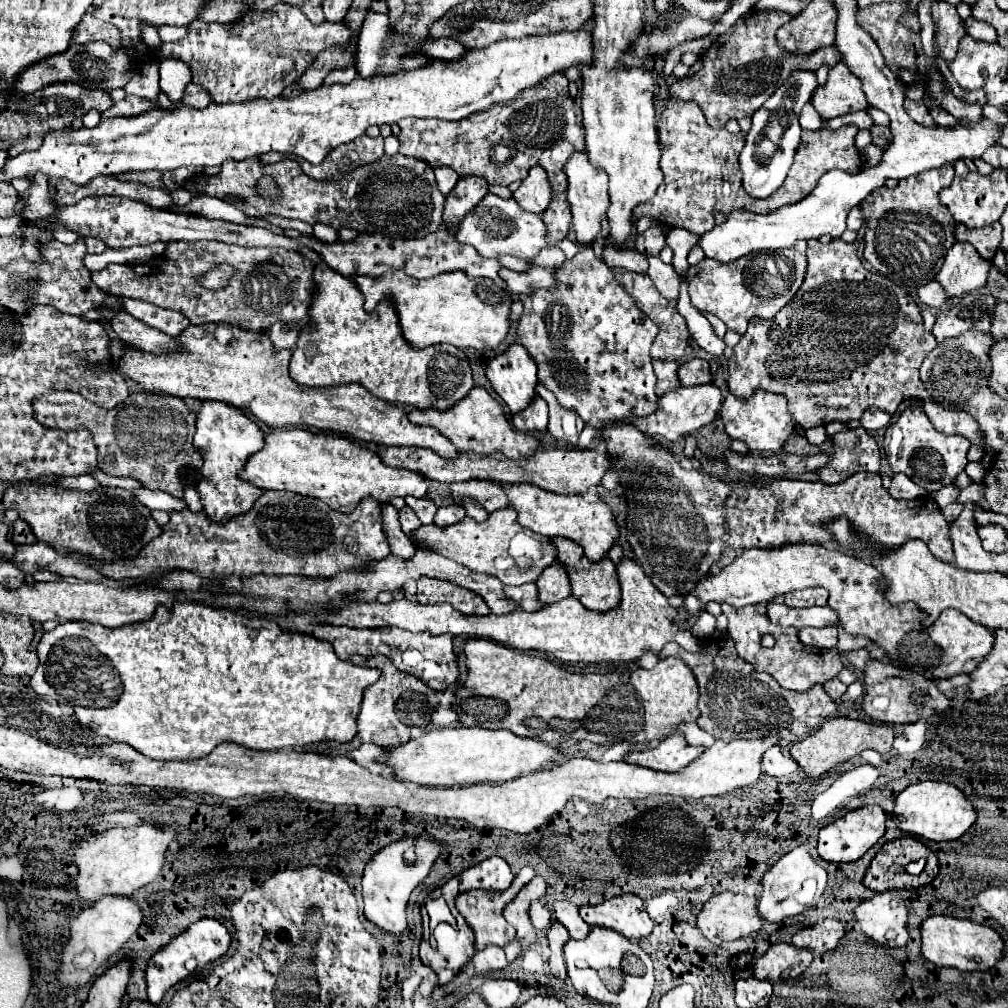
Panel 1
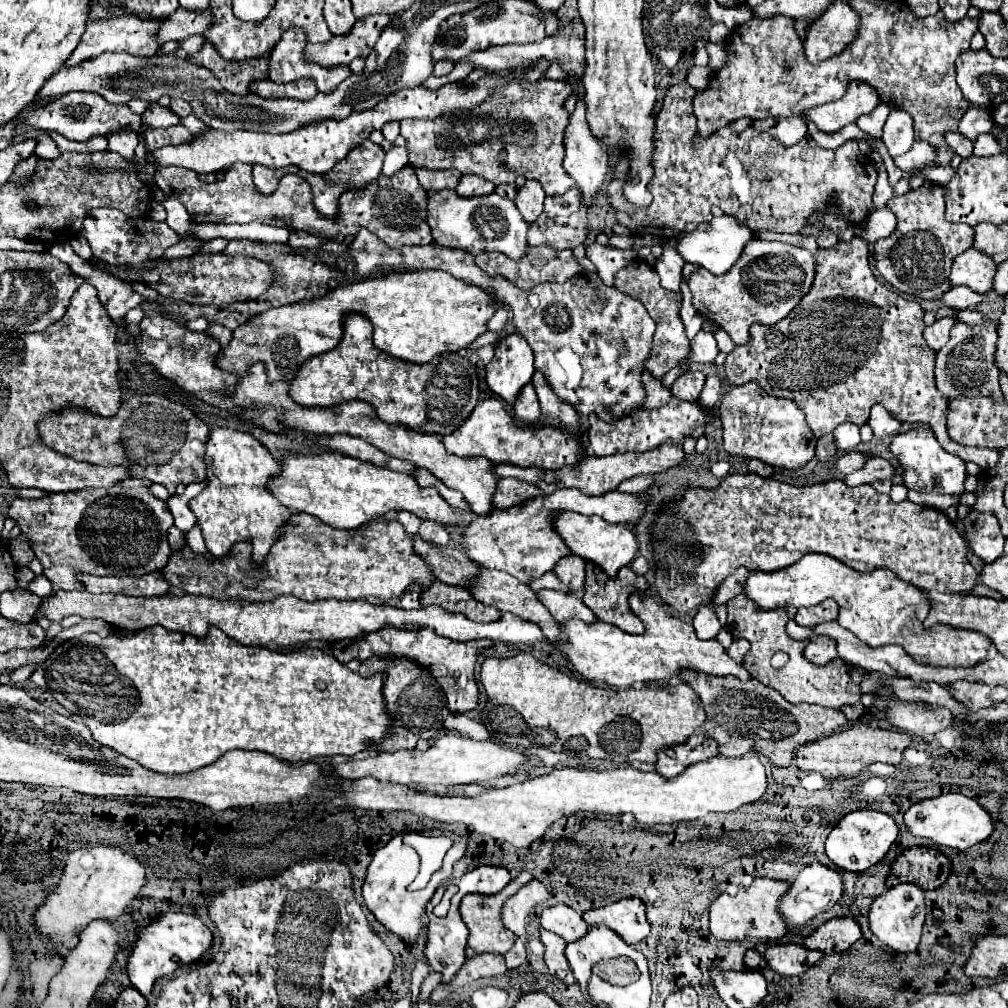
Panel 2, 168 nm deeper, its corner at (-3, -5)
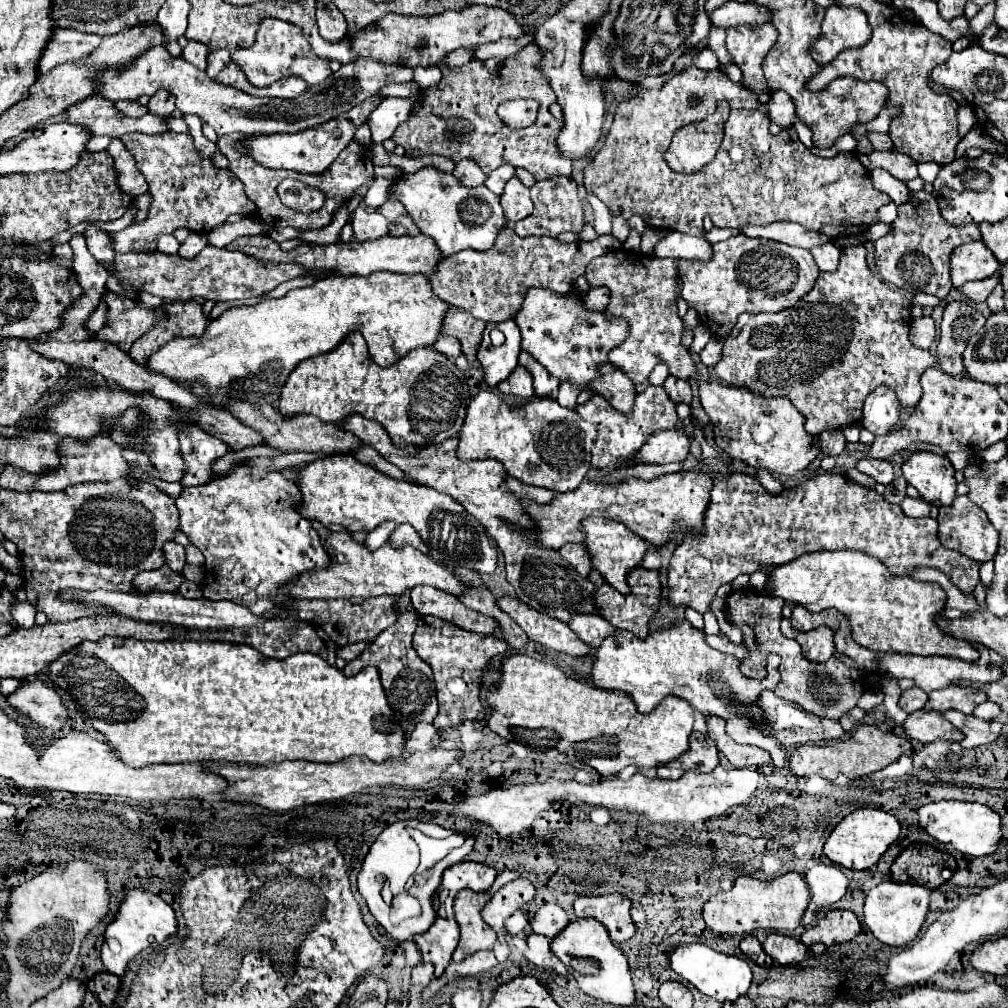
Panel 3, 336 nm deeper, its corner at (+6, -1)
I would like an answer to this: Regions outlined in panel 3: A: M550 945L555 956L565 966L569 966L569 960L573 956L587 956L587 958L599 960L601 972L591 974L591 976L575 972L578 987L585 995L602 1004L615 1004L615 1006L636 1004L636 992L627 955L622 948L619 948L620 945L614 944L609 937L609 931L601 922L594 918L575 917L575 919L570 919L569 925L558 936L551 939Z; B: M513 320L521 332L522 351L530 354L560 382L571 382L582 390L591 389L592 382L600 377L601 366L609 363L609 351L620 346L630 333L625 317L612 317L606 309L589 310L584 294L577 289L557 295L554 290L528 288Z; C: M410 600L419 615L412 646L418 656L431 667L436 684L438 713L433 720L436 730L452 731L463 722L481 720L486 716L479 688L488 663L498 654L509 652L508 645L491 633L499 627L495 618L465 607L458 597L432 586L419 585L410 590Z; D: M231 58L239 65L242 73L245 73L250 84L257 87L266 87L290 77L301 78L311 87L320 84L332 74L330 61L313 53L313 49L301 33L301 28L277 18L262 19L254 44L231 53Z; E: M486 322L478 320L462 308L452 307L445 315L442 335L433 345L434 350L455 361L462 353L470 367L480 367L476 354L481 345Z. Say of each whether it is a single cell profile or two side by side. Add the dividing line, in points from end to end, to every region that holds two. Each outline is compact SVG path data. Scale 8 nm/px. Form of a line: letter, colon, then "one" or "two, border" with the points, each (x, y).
A: one
B: one
C: two, border (419, 615), (433, 615), (451, 621), (470, 632), (490, 635)
D: one
E: two, border (442, 335), (454, 336), (460, 342), (462, 352)

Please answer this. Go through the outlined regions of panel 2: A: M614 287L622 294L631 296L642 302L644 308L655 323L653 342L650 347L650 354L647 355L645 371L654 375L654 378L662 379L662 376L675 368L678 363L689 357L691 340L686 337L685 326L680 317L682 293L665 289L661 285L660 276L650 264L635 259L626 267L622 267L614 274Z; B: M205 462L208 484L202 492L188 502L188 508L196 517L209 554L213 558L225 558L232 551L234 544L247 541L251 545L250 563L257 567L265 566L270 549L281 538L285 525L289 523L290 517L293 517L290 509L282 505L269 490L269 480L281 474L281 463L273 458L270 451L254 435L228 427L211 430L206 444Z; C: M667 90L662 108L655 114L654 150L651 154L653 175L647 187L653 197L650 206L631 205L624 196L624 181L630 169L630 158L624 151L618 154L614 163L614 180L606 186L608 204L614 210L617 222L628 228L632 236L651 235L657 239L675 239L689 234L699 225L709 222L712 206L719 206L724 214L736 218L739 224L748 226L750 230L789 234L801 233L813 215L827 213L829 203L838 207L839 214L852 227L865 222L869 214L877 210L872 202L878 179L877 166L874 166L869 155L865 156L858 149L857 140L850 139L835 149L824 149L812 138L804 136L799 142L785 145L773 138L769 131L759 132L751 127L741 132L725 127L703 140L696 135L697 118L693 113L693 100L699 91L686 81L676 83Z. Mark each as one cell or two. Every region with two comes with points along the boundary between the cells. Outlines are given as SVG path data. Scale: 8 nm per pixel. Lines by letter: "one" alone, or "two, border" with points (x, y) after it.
A: one
B: one
C: one

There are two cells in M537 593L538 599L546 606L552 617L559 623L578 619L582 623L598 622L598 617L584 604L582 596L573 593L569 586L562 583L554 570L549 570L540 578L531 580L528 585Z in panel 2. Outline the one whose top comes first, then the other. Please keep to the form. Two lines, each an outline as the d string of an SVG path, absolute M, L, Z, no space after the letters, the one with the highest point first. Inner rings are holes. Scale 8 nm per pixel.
M549 570L542 577L531 580L527 586L536 593L542 590L554 590L561 594L573 594L572 589L562 583L554 570Z
M542 590L538 591L537 595L542 605L546 606L552 617L559 623L573 621L573 619L578 619L585 624L599 621L578 593L561 594L554 590Z

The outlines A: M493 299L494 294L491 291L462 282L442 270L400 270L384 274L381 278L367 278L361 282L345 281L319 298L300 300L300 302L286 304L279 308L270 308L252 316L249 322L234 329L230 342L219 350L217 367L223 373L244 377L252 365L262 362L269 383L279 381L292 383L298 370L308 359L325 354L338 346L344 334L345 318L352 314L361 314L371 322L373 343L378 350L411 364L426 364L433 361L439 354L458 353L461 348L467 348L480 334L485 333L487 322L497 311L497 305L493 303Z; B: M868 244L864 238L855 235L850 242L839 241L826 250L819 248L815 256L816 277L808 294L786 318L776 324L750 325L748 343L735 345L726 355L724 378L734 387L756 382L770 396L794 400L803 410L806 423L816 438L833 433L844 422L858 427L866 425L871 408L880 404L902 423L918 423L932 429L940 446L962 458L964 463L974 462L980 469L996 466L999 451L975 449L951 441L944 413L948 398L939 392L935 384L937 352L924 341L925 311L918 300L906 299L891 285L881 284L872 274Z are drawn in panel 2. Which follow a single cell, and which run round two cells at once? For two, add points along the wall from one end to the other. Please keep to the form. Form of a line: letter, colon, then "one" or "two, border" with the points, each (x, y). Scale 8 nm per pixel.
A: one
B: one

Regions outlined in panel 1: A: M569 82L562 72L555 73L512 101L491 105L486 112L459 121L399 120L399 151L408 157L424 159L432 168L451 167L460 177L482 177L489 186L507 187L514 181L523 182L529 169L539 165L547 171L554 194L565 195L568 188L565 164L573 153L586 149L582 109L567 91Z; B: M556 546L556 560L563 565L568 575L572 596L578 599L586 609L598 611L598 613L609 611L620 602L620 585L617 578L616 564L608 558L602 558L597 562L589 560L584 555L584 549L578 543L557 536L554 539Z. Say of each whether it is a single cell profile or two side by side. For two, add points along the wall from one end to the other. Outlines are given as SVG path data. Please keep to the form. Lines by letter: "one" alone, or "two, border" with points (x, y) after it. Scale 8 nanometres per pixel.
A: one
B: one

